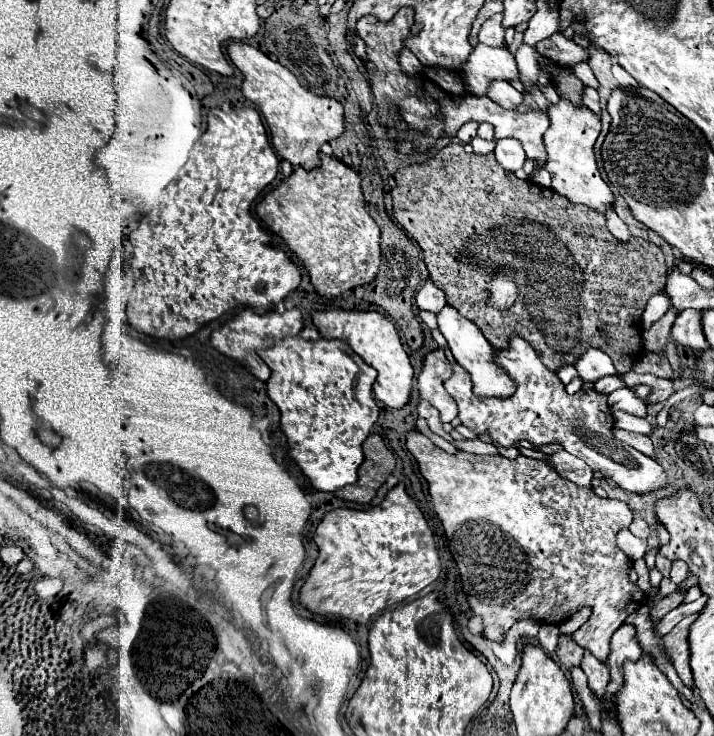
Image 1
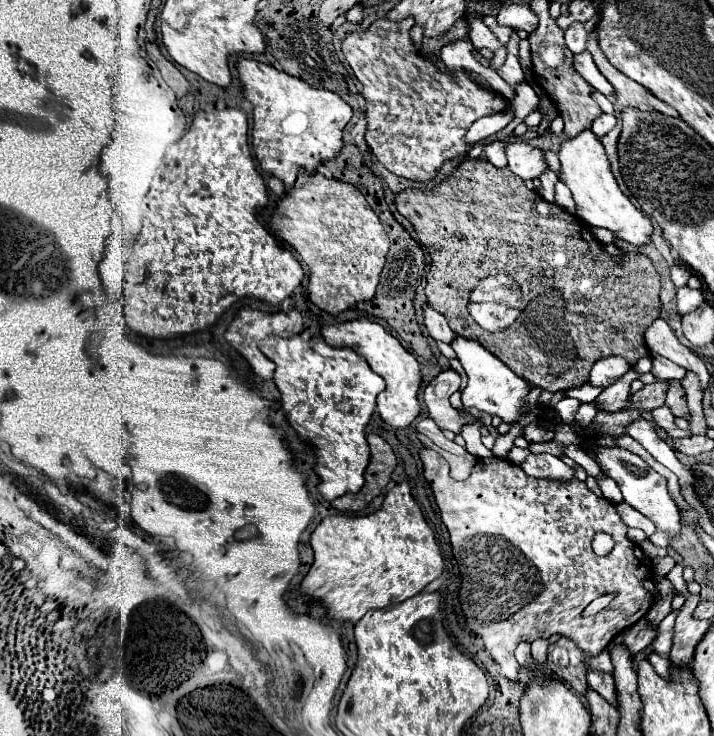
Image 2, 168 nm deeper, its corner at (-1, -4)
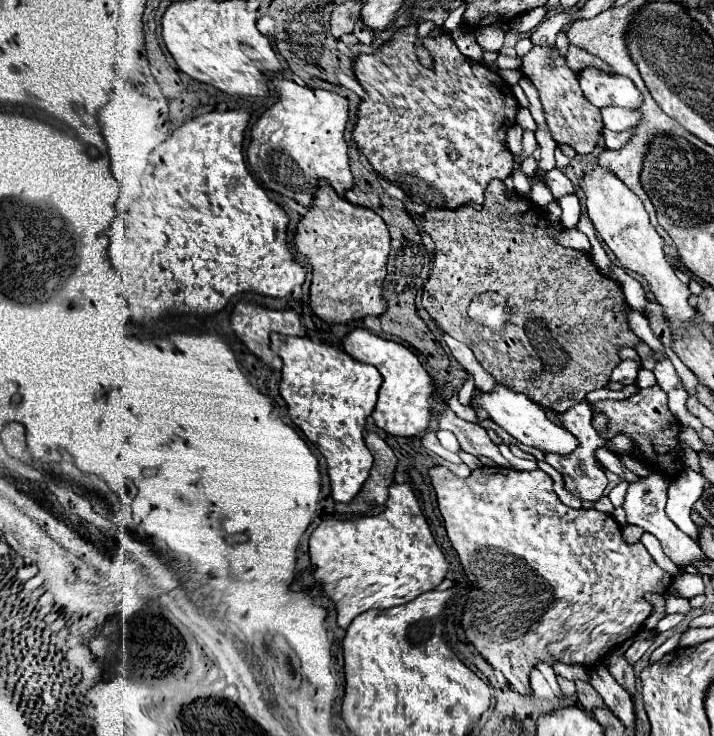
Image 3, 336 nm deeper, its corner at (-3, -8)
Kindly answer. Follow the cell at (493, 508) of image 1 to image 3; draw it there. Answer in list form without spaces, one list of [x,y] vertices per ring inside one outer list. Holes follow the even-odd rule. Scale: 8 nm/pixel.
[[[434,466],[428,470],[432,486],[436,490],[436,498],[438,498],[438,508],[440,514],[444,518],[444,526],[450,538],[450,544],[454,546],[454,550],[460,556],[460,562],[464,566],[464,572],[468,576],[468,580],[472,584],[476,584],[476,616],[472,616],[472,636],[468,636],[468,640],[478,648],[478,652],[496,668],[504,674],[504,678],[508,680],[508,684],[524,694],[524,692],[532,692],[530,684],[528,684],[528,674],[532,672],[532,668],[544,660],[544,662],[552,662],[552,660],[560,660],[564,664],[582,664],[582,666],[596,666],[596,662],[600,658],[604,658],[610,648],[622,644],[624,640],[632,638],[634,634],[640,632],[642,622],[650,616],[652,612],[652,604],[644,598],[646,592],[658,592],[664,594],[670,584],[672,584],[672,576],[668,572],[664,572],[660,566],[656,566],[654,558],[648,554],[648,550],[644,546],[628,546],[622,542],[622,528],[614,522],[614,518],[606,512],[598,512],[598,510],[572,510],[568,506],[564,506],[560,502],[560,498],[554,492],[554,482],[552,478],[542,472],[542,470],[534,470],[534,472],[518,472],[518,470],[504,470],[500,466],[482,466],[478,470],[474,470],[468,478],[458,478],[454,476],[448,468],[444,466]]]

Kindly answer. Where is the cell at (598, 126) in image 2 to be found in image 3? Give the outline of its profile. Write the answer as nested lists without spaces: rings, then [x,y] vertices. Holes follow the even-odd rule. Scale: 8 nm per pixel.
[[[608,128],[602,130],[602,138],[604,138],[604,146],[606,148],[620,148],[624,146],[624,142],[628,142],[632,136],[632,130],[626,130],[626,132],[612,132]]]

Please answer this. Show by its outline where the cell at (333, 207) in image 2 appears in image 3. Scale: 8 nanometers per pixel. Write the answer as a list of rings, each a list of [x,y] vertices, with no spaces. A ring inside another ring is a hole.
[[[321,180],[316,196],[312,198],[312,206],[300,218],[294,232],[294,248],[312,266],[310,306],[318,318],[328,324],[344,324],[364,316],[380,316],[386,310],[380,286],[386,276],[390,234],[376,212],[350,204]],[[348,254],[350,260],[344,260],[342,256]],[[364,272],[368,274],[368,284],[360,282],[364,280]]]

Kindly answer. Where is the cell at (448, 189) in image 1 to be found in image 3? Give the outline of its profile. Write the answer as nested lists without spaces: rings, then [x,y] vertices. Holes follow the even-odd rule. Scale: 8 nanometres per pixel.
[[[492,180],[488,184],[480,210],[472,206],[460,206],[456,210],[428,208],[420,216],[420,222],[434,242],[434,266],[430,280],[424,286],[422,306],[444,332],[452,334],[474,352],[476,360],[496,378],[496,382],[512,384],[516,392],[524,392],[536,404],[556,412],[566,412],[576,402],[582,402],[588,392],[608,384],[614,366],[620,362],[620,348],[636,348],[642,342],[630,330],[628,304],[622,288],[614,280],[606,278],[598,268],[588,268],[588,252],[558,244],[554,236],[558,236],[564,226],[560,222],[552,222],[546,212],[526,196],[514,190],[508,196],[502,180]],[[520,268],[524,268],[524,284],[552,284],[552,288],[544,288],[544,304],[540,304],[536,312],[524,312],[524,320],[516,320],[516,324],[504,328],[504,332],[492,332],[490,328],[480,328],[480,324],[468,320],[466,308],[470,300],[486,290],[500,292],[500,288],[508,288],[508,284],[512,284],[512,276],[516,276],[516,284],[520,284]],[[584,272],[592,272],[592,280],[596,280],[596,284],[588,284],[588,276],[584,276]]]

